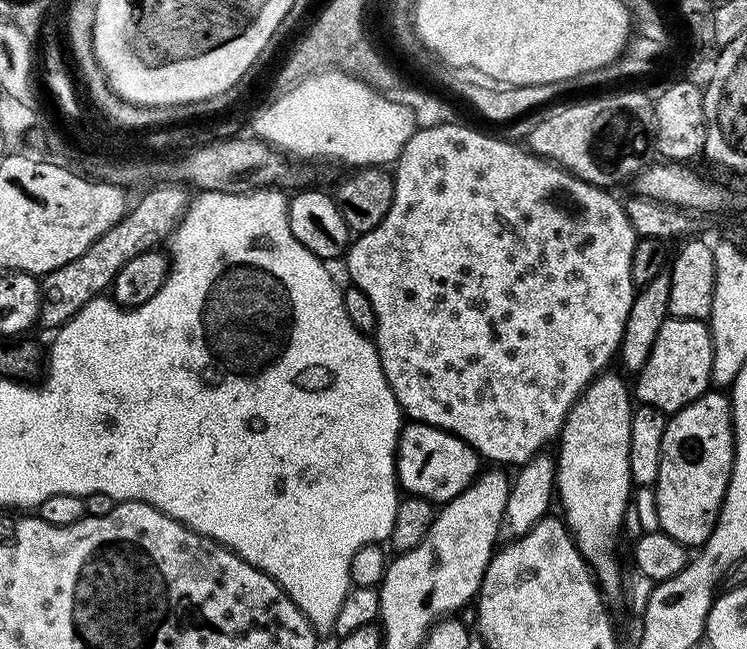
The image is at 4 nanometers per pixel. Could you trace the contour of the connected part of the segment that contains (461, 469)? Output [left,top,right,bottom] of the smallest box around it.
[396,422,482,502]

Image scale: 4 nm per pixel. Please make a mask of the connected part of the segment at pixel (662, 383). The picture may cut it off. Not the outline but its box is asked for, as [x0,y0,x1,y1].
[635,316,713,414]

